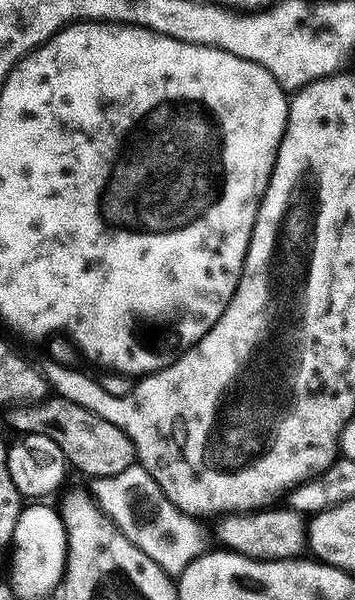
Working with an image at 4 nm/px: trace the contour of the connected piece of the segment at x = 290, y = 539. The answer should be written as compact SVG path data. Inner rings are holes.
M260 508L250 512L225 514L215 526L215 538L220 547L233 554L244 554L247 558L256 558L262 562L282 562L295 560L304 553L307 540L308 523L304 515L290 508L267 510Z

